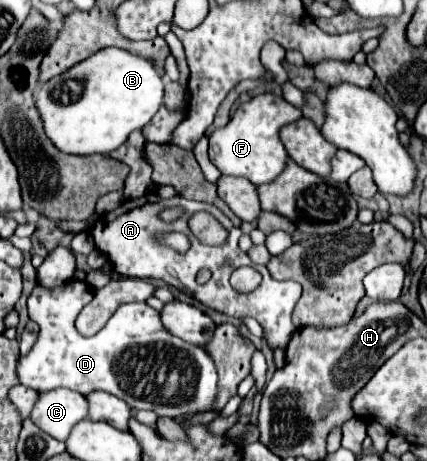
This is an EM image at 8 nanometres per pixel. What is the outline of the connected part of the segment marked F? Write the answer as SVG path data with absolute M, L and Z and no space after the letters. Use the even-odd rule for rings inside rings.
M260 93L256 97L252 97L250 101L242 103L236 113L230 117L230 121L224 127L214 129L214 133L210 135L210 161L222 171L222 175L236 175L236 177L246 177L250 179L254 185L262 185L262 183L270 183L274 181L282 169L286 167L288 161L288 153L280 141L280 127L286 123L292 123L296 119L302 117L302 111L298 107L292 107L288 101L284 101L282 97L274 95L274 93Z

